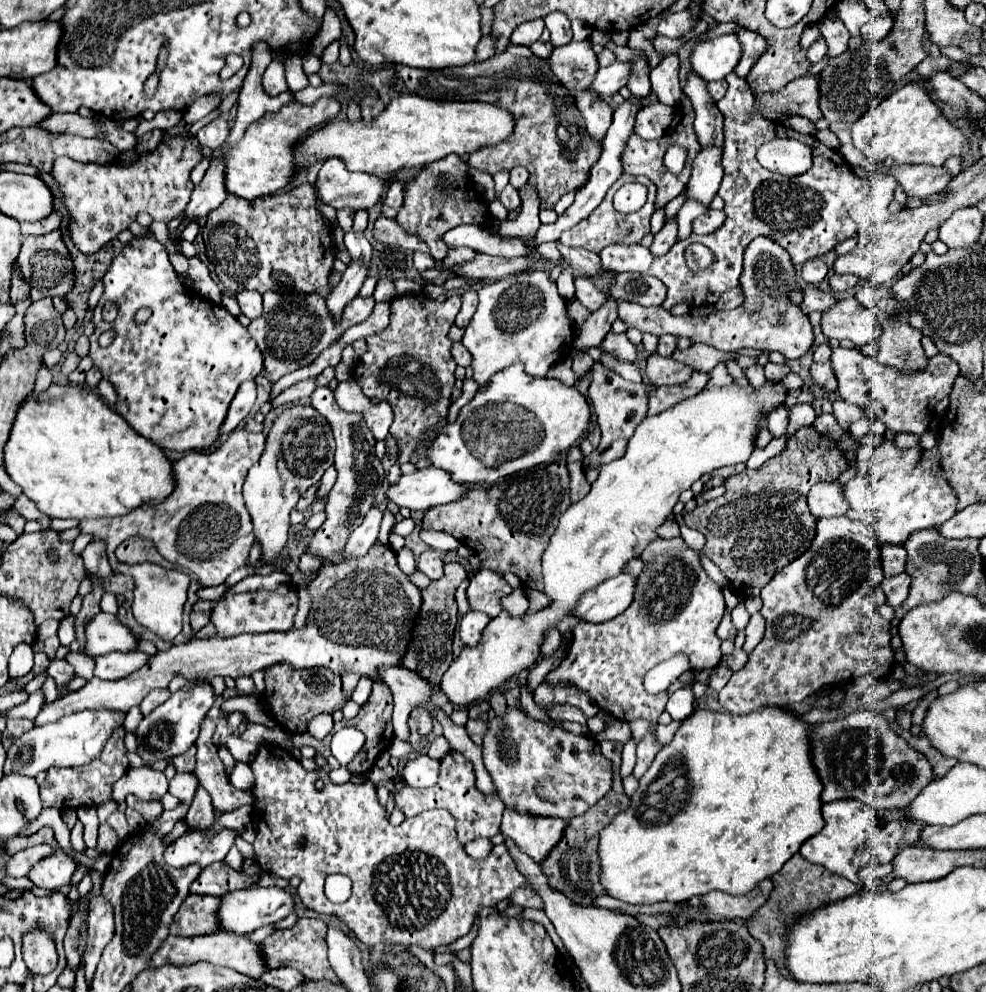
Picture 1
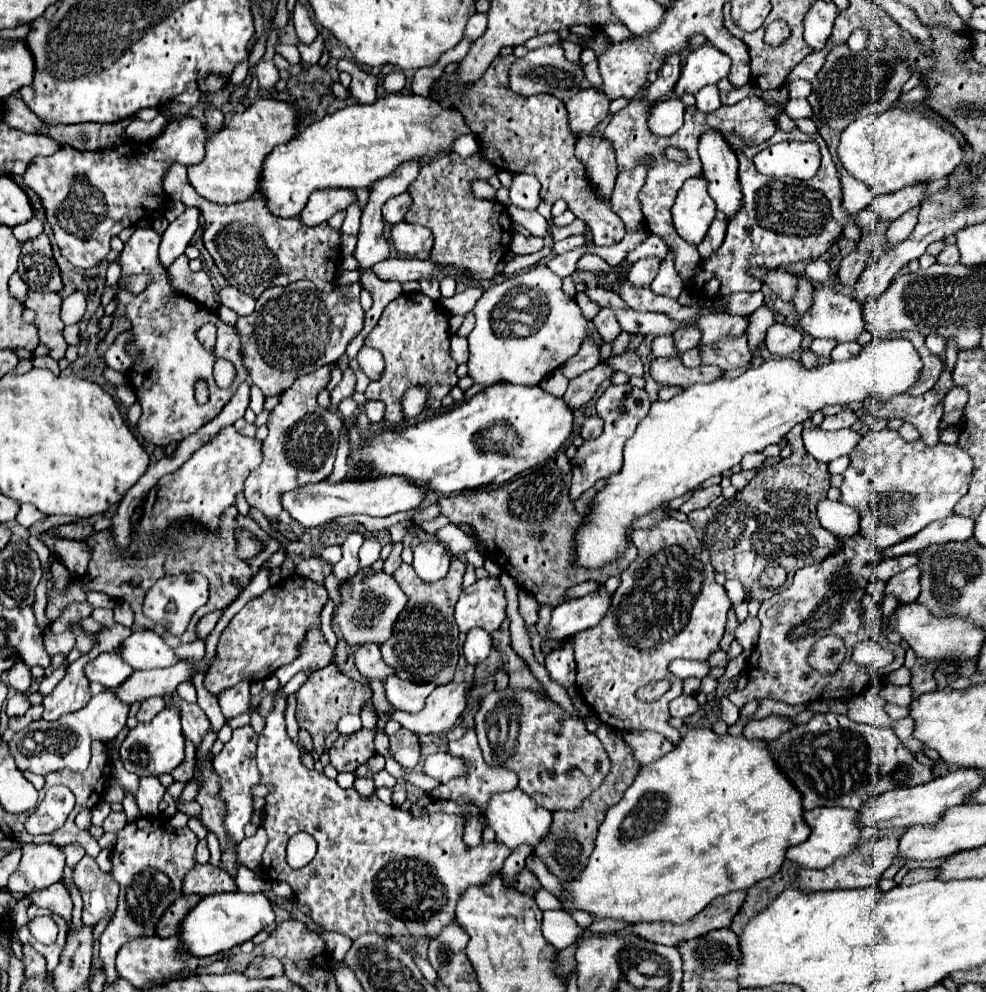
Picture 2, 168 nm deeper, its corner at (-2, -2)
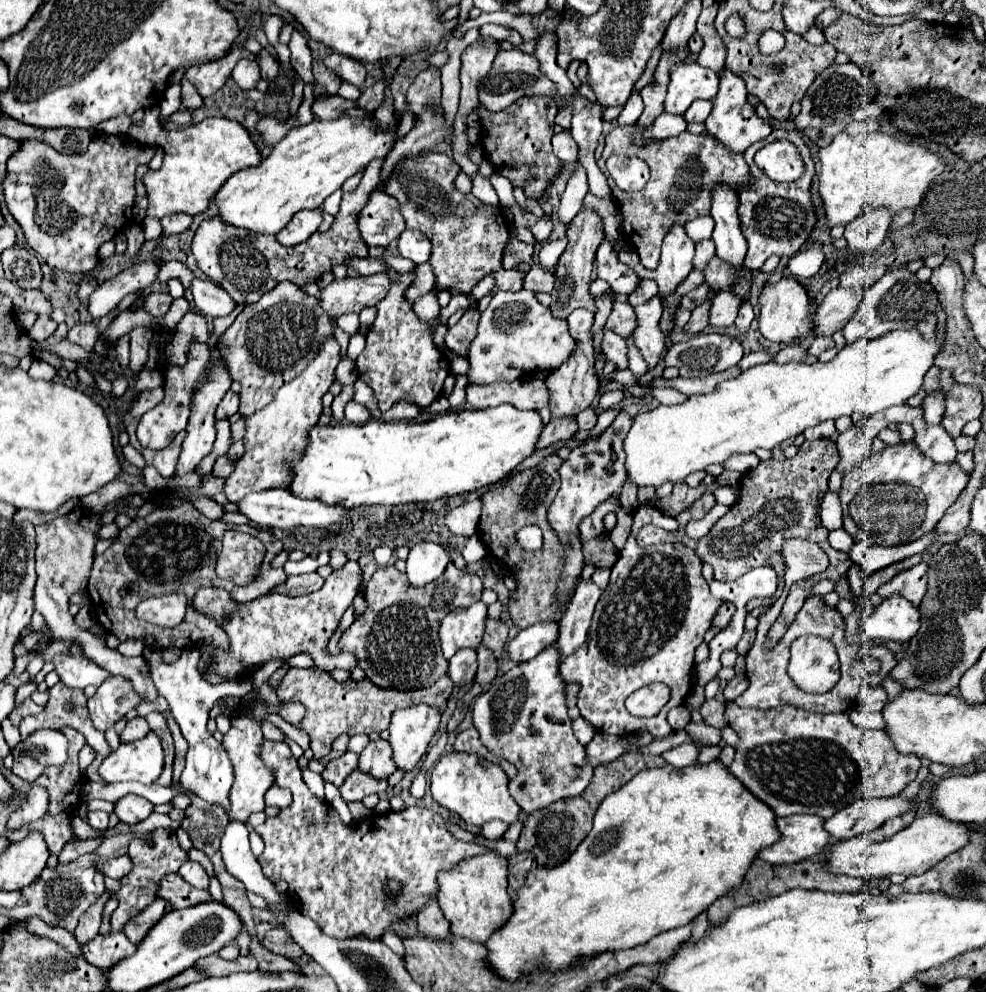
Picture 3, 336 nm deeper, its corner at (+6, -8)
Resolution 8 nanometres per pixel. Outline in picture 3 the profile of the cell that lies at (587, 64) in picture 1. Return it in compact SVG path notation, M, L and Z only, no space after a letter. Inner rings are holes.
M502 50L492 64L492 70L486 78L482 78L480 86L478 86L478 96L480 96L480 104L486 106L488 110L504 110L510 104L514 104L518 98L522 96L554 96L556 94L556 86L552 86L550 78L544 78L544 74L540 74L540 64L536 62L536 58L528 52L522 50Z

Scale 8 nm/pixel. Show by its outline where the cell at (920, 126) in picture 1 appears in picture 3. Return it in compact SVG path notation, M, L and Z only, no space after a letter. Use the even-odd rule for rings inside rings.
M846 132L838 134L826 148L820 150L818 154L822 170L818 176L818 192L824 200L826 206L826 216L830 226L838 224L848 224L860 214L866 214L878 206L888 206L892 214L898 214L902 208L916 208L928 190L930 182L944 172L946 162L938 152L932 152L918 144L910 136L890 136L884 132L870 132L870 134L856 134L850 136Z

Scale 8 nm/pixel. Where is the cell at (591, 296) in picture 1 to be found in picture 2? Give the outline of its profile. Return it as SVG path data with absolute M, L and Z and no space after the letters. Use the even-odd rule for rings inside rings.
M600 308L598 316L594 318L594 324L596 324L600 336L606 342L614 342L622 332L622 328L620 328L620 324L618 324L618 320L616 320L616 316L614 316L614 312L610 308Z

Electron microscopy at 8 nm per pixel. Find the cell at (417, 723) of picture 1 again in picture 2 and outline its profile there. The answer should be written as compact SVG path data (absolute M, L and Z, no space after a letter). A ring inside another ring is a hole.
M400 728L396 734L390 736L390 752L402 768L412 770L420 758L420 740L406 728Z

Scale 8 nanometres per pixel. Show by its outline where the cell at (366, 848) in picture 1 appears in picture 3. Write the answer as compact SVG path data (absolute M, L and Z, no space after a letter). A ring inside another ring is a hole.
M264 738L260 744L260 758L274 774L274 786L288 788L292 792L292 804L280 808L280 812L272 818L266 818L256 832L262 836L266 848L258 856L258 862L268 876L268 880L286 880L288 882L288 898L300 914L312 918L320 930L334 938L354 938L368 936L380 940L384 930L394 922L406 920L420 912L420 906L428 900L436 900L438 894L438 872L450 870L458 866L466 858L474 858L478 854L488 852L490 848L456 840L454 852L454 836L448 830L448 822L428 810L428 808L404 808L400 812L376 814L364 818L356 824L344 824L340 814L328 806L324 800L314 796L306 782L302 780L296 758L290 752L286 742L274 742Z

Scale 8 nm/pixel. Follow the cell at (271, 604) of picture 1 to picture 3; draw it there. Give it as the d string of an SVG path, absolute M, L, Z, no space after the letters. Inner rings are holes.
M348 560L340 570L334 570L322 590L304 594L304 596L286 596L286 594L266 594L244 606L228 598L228 592L218 586L208 586L196 592L194 606L216 618L216 622L228 634L228 648L214 650L214 656L206 664L206 674L220 676L224 682L236 680L240 676L250 676L250 672L272 660L288 660L294 654L306 652L314 658L314 664L320 670L344 668L352 670L357 666L357 659L352 654L341 652L338 656L329 654L327 644L334 634L350 602L356 596L356 586L360 582L360 566L358 562ZM230 614L230 622L224 622L224 616Z

